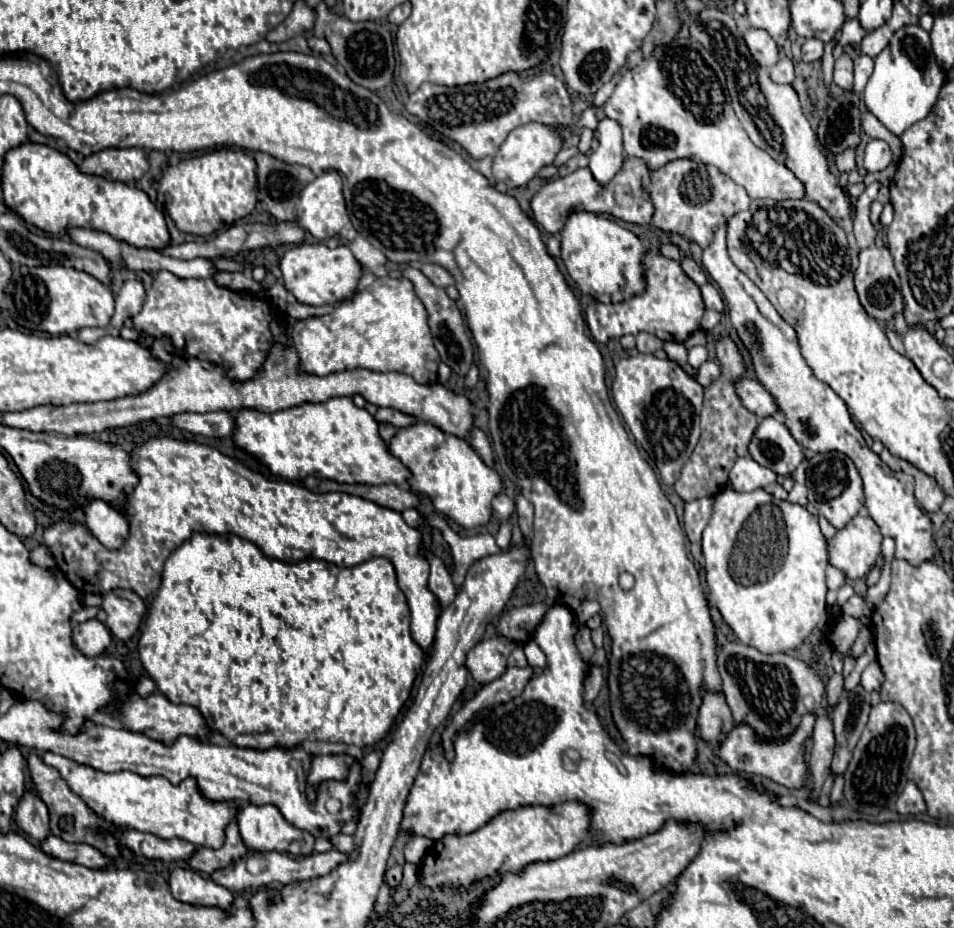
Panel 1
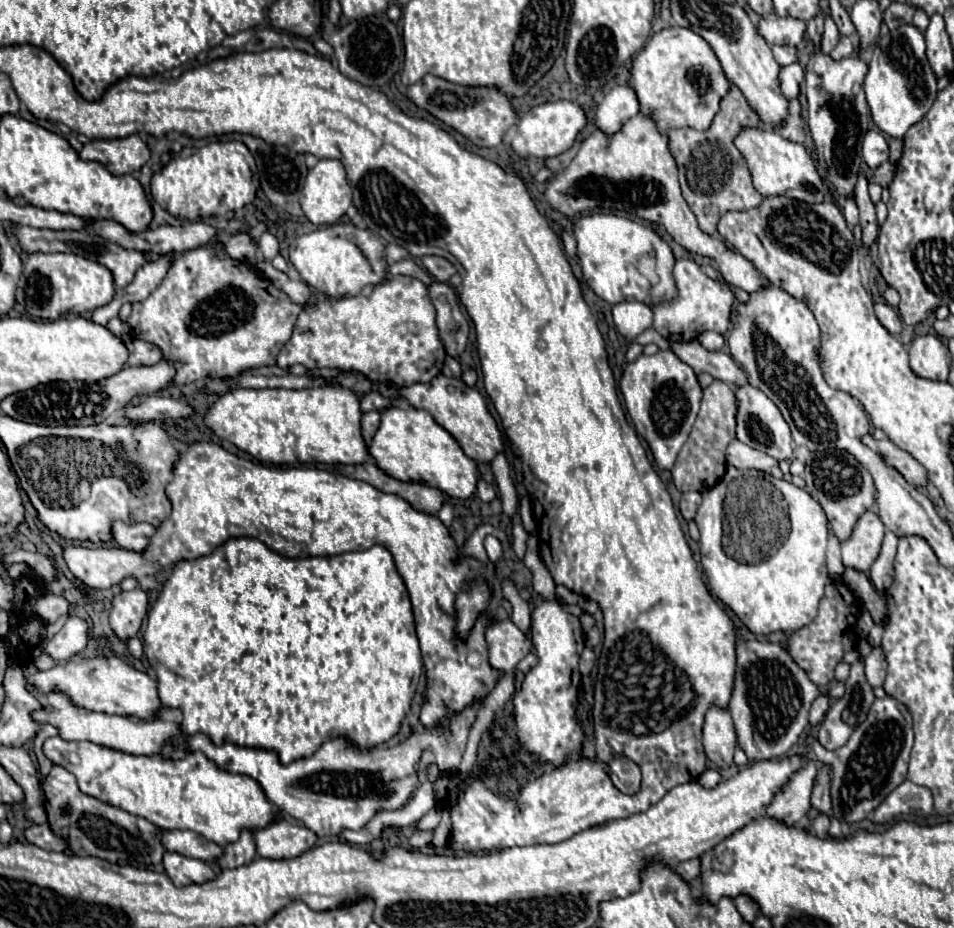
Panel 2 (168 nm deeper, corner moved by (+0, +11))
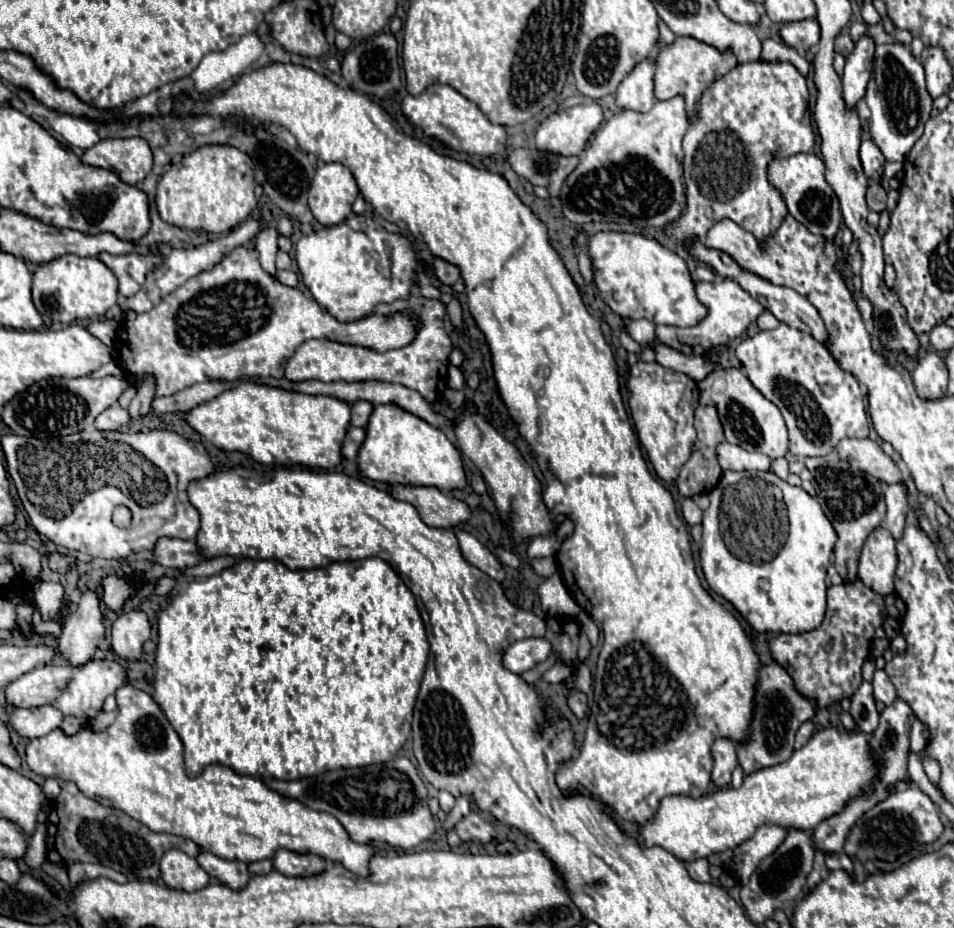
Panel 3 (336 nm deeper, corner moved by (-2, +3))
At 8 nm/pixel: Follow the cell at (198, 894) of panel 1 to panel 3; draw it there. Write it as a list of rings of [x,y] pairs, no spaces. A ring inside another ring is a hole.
[[[173,848],[161,860],[161,878],[173,890],[195,892],[209,884],[207,872],[199,868],[197,860],[187,856],[185,852]]]

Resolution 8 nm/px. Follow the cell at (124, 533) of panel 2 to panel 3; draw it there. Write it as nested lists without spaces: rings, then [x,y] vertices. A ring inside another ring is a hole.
[[[163,536],[155,542],[153,560],[161,566],[167,566],[167,568],[187,568],[187,566],[199,564],[205,558],[201,554],[197,554],[195,542]]]

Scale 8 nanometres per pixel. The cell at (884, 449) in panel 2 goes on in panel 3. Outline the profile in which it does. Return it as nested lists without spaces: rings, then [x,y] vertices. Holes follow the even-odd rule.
[[[869,438],[841,440],[837,454],[843,460],[847,460],[851,464],[851,468],[859,468],[885,484],[905,482],[905,476],[903,476],[901,468],[895,464],[895,460],[889,454],[885,454],[883,448]]]

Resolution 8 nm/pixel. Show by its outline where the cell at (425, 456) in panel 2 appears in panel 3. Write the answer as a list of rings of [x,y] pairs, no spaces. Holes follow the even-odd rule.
[[[393,404],[375,406],[367,424],[367,438],[359,450],[359,470],[377,482],[435,486],[443,492],[461,490],[467,484],[461,454],[443,430]]]

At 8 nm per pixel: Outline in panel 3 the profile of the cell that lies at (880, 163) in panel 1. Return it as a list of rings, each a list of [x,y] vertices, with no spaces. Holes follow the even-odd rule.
[[[863,140],[859,154],[861,154],[861,164],[863,164],[865,174],[873,180],[881,178],[883,176],[883,166],[885,166],[885,156],[879,150],[879,146],[873,140]]]

